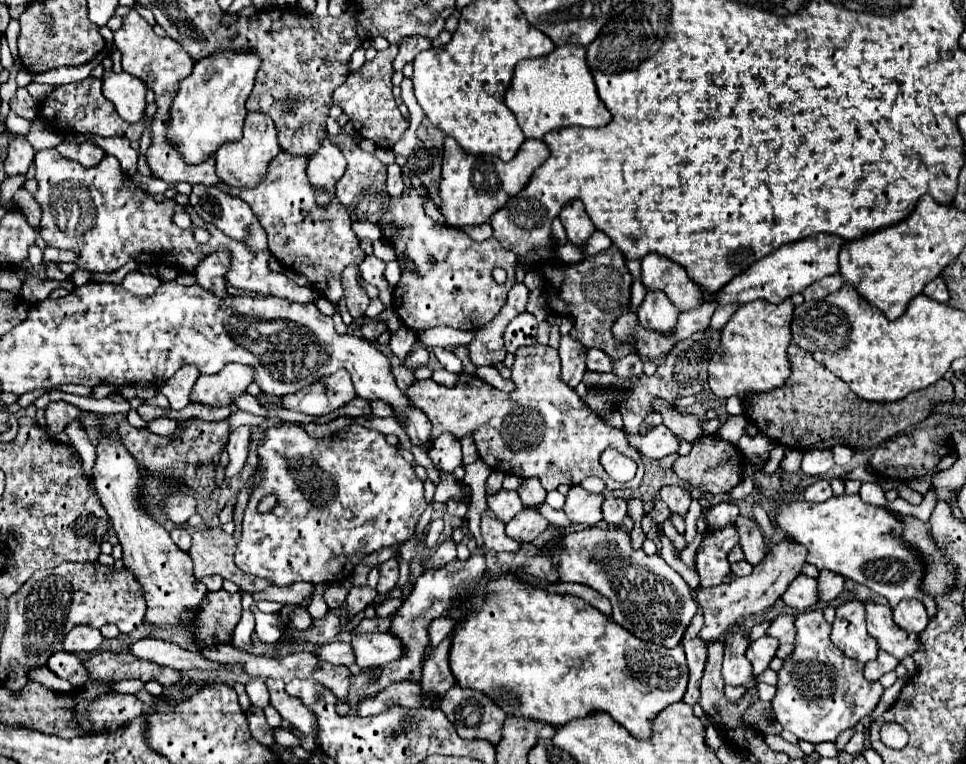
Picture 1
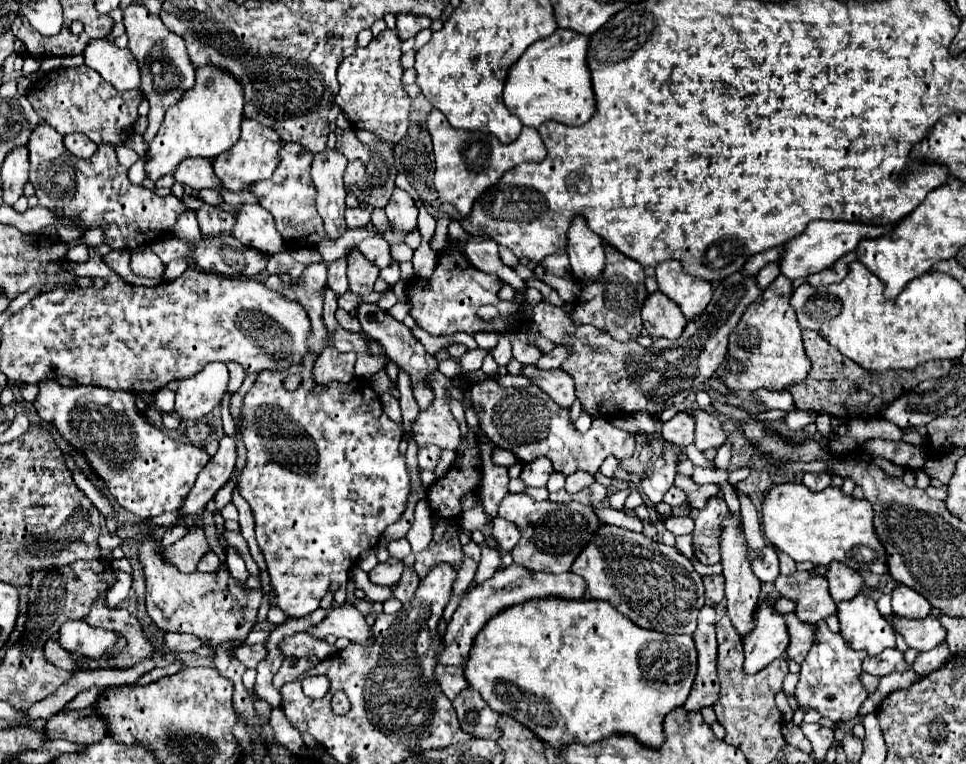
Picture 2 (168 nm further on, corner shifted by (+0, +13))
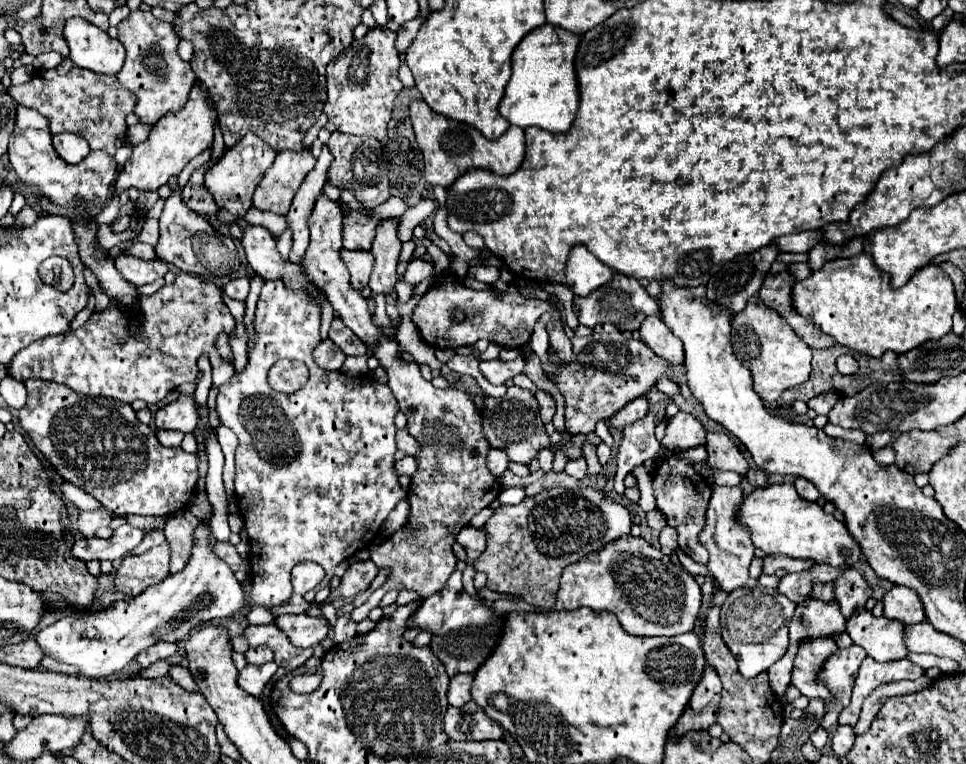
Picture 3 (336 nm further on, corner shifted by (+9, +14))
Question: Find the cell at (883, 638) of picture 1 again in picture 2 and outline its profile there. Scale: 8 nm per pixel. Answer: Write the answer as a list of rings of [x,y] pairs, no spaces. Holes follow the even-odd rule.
[[[891,615],[891,627],[899,631],[905,637],[905,643],[917,651],[931,651],[947,637],[945,627],[939,623],[937,617],[931,617],[931,615],[919,621]]]

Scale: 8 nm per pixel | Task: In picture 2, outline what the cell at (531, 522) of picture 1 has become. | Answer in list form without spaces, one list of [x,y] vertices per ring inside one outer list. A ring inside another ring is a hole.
[[[501,517],[493,519],[493,539],[499,549],[503,549],[503,551],[513,549],[515,543],[519,541],[519,537],[521,537],[519,529],[511,521],[505,521]]]

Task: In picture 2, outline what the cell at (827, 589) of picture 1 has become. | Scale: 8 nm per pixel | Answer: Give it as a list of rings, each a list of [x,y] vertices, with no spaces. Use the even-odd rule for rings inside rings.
[[[833,561],[833,565],[829,565],[827,581],[829,581],[831,597],[833,597],[835,603],[851,601],[865,587],[863,577],[855,569],[849,569],[847,565],[841,565],[837,561]]]

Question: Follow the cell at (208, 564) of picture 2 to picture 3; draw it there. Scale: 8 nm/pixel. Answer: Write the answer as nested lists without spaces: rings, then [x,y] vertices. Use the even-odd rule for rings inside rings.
[[[188,508],[174,512],[166,520],[164,534],[168,544],[172,546],[172,562],[170,562],[172,572],[180,572],[180,568],[188,564],[188,558],[192,556],[196,528],[198,528],[198,518]]]

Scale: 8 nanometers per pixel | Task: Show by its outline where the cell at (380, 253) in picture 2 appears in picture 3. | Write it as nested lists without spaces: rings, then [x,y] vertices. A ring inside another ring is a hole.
[[[352,210],[344,216],[344,248],[368,252],[374,240],[374,228],[378,220],[370,218],[370,210]]]

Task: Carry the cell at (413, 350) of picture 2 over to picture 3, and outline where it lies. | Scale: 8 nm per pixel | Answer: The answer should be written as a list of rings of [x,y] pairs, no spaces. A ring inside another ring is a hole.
[[[324,194],[318,196],[316,204],[314,204],[314,210],[310,214],[310,220],[308,220],[308,226],[310,226],[310,246],[300,262],[300,266],[304,268],[304,272],[308,274],[308,278],[326,292],[330,304],[334,306],[334,310],[340,314],[340,318],[344,320],[344,324],[368,346],[374,350],[374,358],[378,358],[380,366],[386,370],[388,374],[388,386],[394,394],[394,398],[398,400],[398,406],[402,408],[402,412],[406,414],[408,418],[408,432],[412,436],[416,436],[422,444],[422,450],[420,454],[416,456],[418,460],[418,470],[416,474],[412,476],[412,484],[408,488],[408,502],[412,506],[410,510],[410,518],[408,518],[408,526],[400,532],[396,532],[394,536],[390,536],[386,542],[382,542],[378,548],[372,546],[370,548],[370,560],[378,566],[378,568],[384,568],[388,566],[390,568],[390,576],[388,580],[376,590],[370,594],[370,598],[360,606],[360,608],[354,608],[352,612],[352,620],[360,622],[368,616],[368,612],[372,608],[378,606],[378,602],[382,600],[382,596],[388,592],[388,590],[416,590],[422,598],[428,598],[432,596],[434,592],[438,592],[444,582],[448,580],[448,576],[456,570],[456,556],[452,552],[452,544],[456,540],[456,534],[468,526],[470,518],[480,512],[482,508],[486,508],[498,494],[498,478],[492,478],[484,460],[486,460],[486,454],[490,450],[490,444],[488,440],[484,440],[482,436],[482,418],[480,414],[476,414],[476,406],[474,402],[470,400],[470,396],[464,392],[464,390],[458,390],[458,388],[452,388],[452,390],[438,390],[432,386],[432,382],[424,380],[422,374],[420,374],[420,366],[418,362],[414,360],[406,360],[402,358],[402,352],[400,352],[400,344],[396,338],[388,338],[382,330],[382,326],[374,324],[372,322],[372,312],[368,310],[368,302],[366,298],[356,292],[352,286],[350,286],[350,276],[348,276],[348,270],[344,266],[344,262],[340,260],[340,248],[342,248],[342,210],[340,210],[340,204],[338,202],[332,202],[330,198],[326,198]]]

